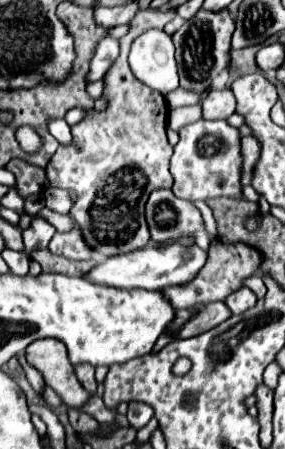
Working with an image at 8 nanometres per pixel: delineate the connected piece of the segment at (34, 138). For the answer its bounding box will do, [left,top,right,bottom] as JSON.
[16,125,42,154]

